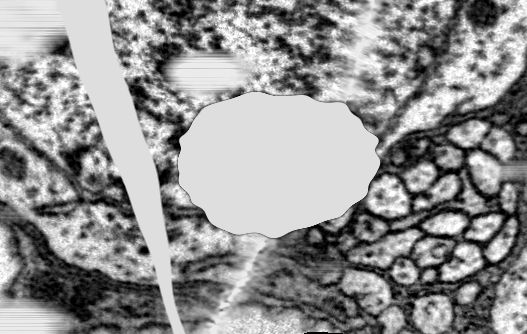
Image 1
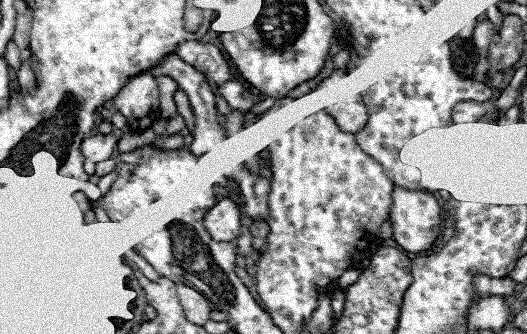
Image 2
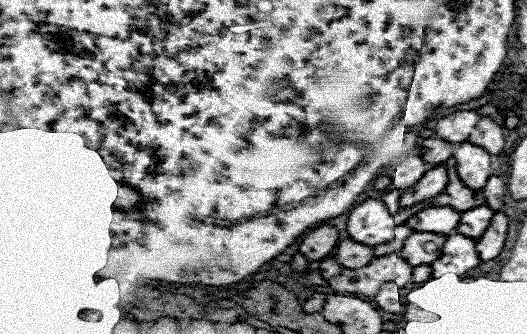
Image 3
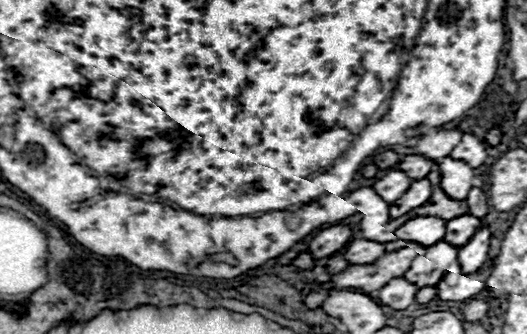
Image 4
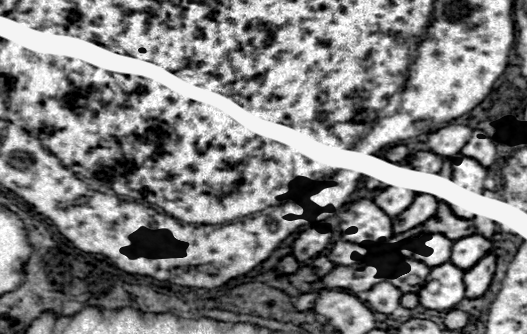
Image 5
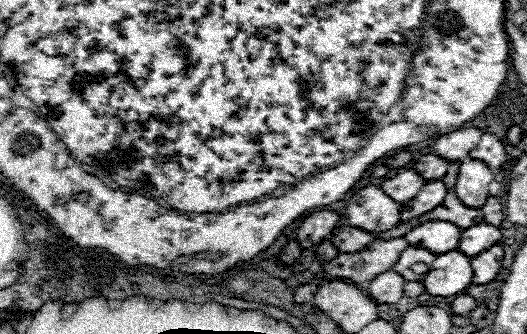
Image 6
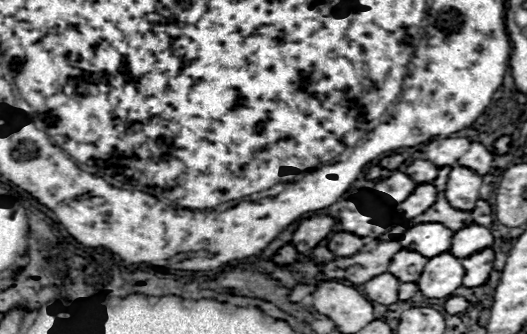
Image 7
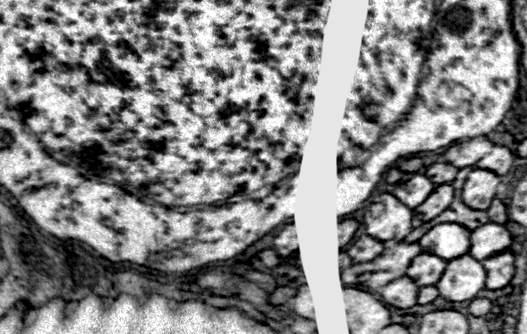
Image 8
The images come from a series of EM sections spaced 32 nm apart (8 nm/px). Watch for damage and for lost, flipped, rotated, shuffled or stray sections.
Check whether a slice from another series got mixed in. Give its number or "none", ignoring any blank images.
2

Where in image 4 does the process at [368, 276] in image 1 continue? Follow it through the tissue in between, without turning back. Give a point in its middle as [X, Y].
[360, 317]

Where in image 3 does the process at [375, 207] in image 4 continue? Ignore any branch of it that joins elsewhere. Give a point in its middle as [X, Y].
[370, 224]

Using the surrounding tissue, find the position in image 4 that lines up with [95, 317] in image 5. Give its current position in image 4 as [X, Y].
[115, 316]

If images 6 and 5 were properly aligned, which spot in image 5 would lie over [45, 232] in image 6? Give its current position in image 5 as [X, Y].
[47, 234]

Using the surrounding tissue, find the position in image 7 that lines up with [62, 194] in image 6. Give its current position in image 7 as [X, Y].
[66, 195]

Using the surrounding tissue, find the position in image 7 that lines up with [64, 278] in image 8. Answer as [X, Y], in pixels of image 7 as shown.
[76, 276]

